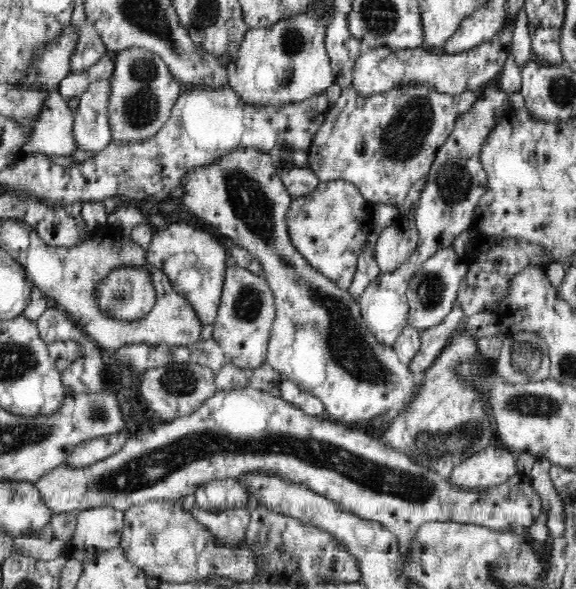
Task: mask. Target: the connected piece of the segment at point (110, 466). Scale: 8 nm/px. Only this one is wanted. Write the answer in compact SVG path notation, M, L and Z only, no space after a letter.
M243 385L217 390L193 413L165 421L165 425L159 425L153 431L131 437L115 455L103 461L91 462L86 466L71 466L63 462L39 477L34 484L43 503L53 514L71 511L78 513L103 506L124 512L132 505L147 500L180 502L183 496L194 494L200 485L209 480L239 479L239 475L247 471L276 473L284 475L284 479L305 482L311 490L331 498L347 512L382 523L397 536L401 555L408 550L412 535L423 522L467 523L528 537L529 527L540 517L543 507L541 494L535 490L530 476L516 474L505 483L483 488L453 484L452 479L415 462L409 454L393 448L389 442L369 436L353 426L331 421L325 416L307 414L293 402L285 401L281 396L277 397L261 388Z

